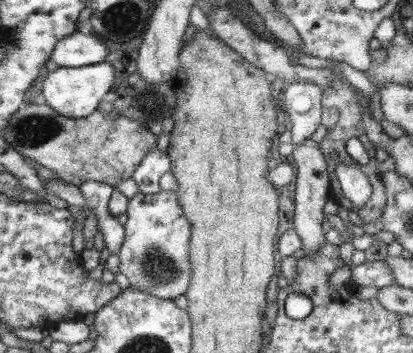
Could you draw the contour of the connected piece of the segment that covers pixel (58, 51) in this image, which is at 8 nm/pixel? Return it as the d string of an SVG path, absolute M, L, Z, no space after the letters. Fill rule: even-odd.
M74 31L54 45L48 60L62 68L89 66L108 60L110 45L90 32Z

